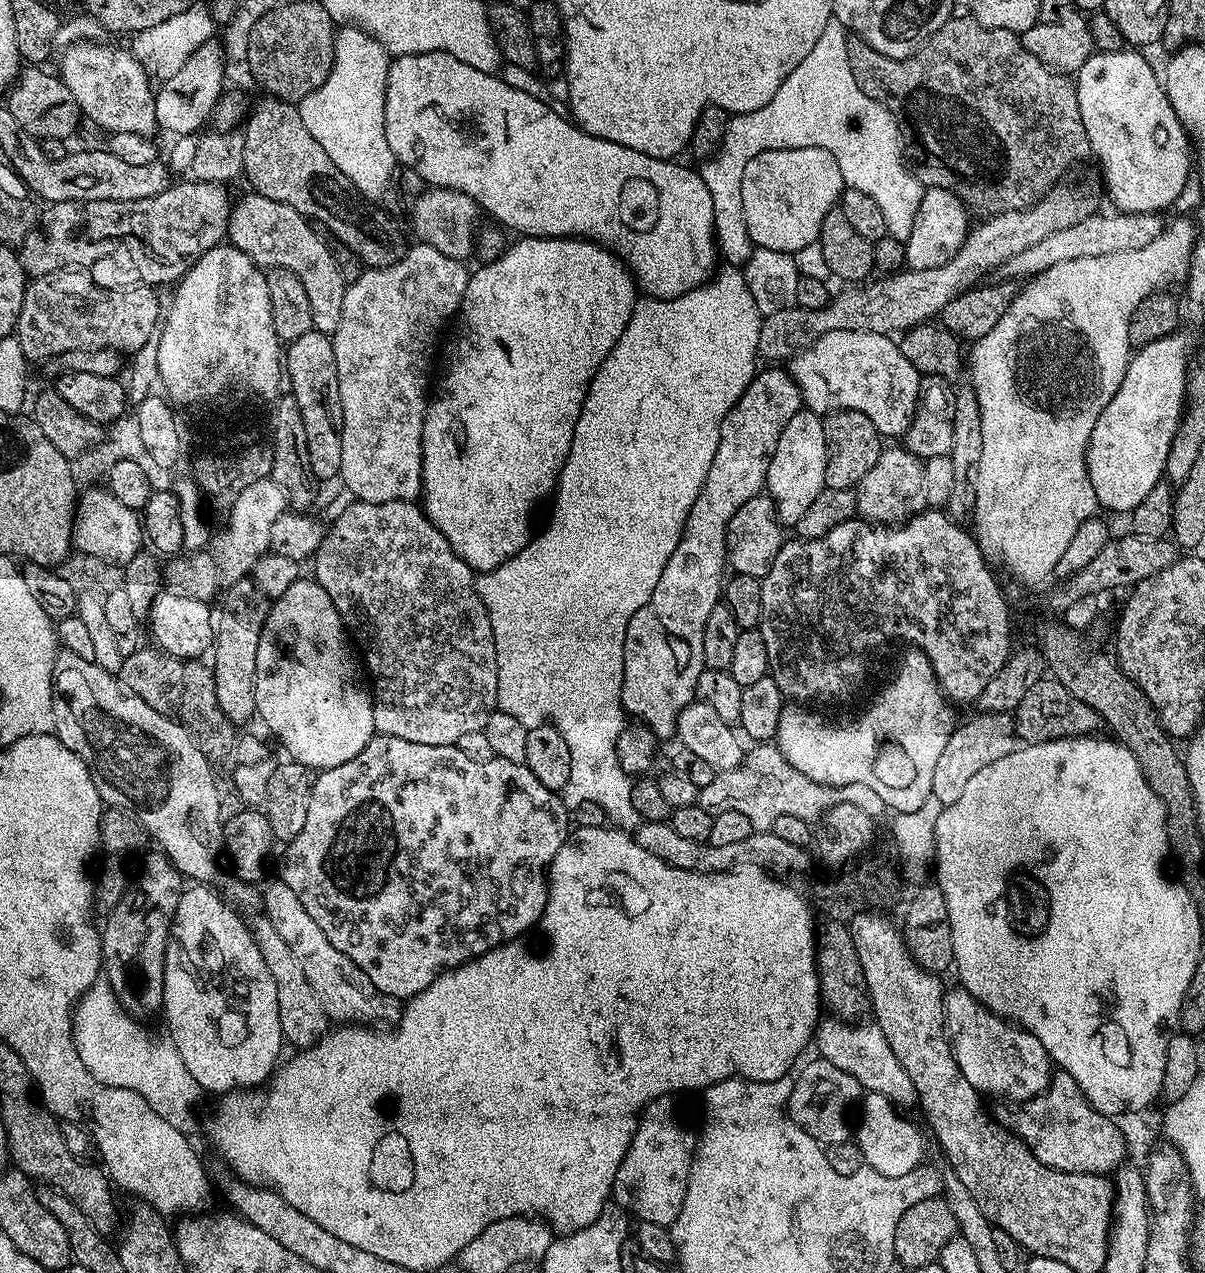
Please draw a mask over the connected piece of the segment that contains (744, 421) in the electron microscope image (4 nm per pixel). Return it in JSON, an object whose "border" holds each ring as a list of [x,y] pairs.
{"border":[[[768,366],[768,369],[757,371],[755,378],[746,386],[742,398],[726,414],[722,422],[722,430],[718,438],[718,450],[714,453],[714,462],[710,462],[710,474],[706,474],[706,482],[690,510],[684,523],[684,533],[670,554],[670,562],[666,562],[666,570],[662,570],[662,578],[658,578],[658,586],[650,594],[649,601],[630,618],[626,626],[626,642],[624,643],[624,677],[622,678],[622,698],[624,711],[629,717],[647,725],[657,738],[676,736],[676,719],[688,704],[697,699],[698,678],[705,670],[702,654],[702,630],[706,626],[706,618],[710,618],[710,610],[721,603],[722,585],[726,580],[728,551],[726,550],[726,530],[730,518],[752,496],[759,496],[765,491],[770,458],[774,458],[774,446],[778,446],[778,434],[782,434],[782,426],[794,418],[802,410],[800,391],[791,371],[784,372],[780,366]]]}

